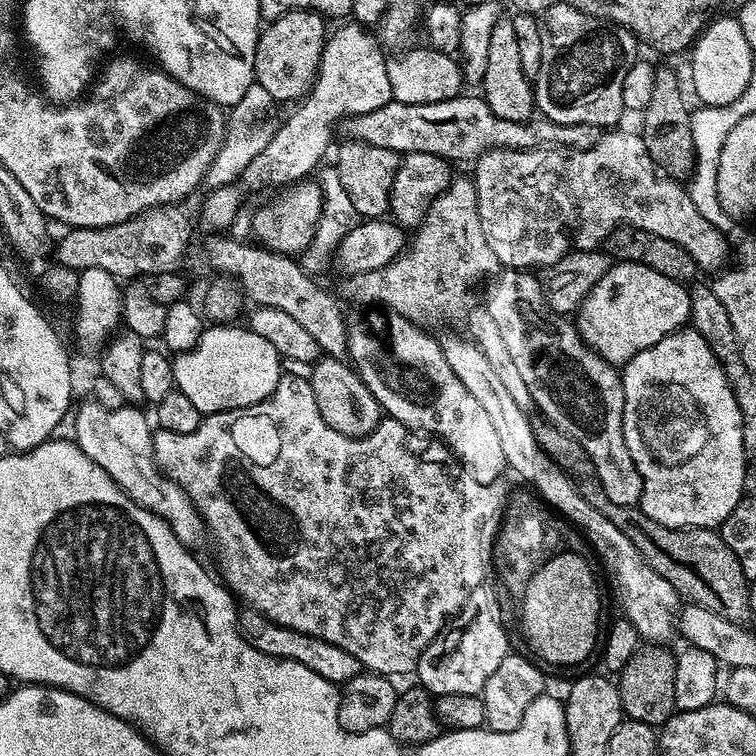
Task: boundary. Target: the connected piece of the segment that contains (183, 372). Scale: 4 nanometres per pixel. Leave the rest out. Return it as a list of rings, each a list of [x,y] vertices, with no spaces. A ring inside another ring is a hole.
[[[208,326],[201,334],[200,341],[188,351],[179,353],[172,360],[175,387],[201,414],[231,412],[234,408],[247,408],[256,396],[256,368],[248,357],[247,327]]]

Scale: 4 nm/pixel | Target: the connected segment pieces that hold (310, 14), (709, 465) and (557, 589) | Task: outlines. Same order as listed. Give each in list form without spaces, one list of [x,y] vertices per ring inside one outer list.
[[[294,9],[292,12],[282,14],[277,20],[271,21],[261,31],[260,41],[256,43],[256,57],[254,58],[254,80],[270,94],[276,102],[282,100],[294,100],[300,102],[312,91],[316,81],[317,72],[322,58],[324,43],[328,39],[330,28],[324,25],[325,17],[310,9]]]
[[[681,330],[672,333],[662,342],[634,354],[634,358],[630,358],[627,364],[623,365],[622,379],[664,380],[660,384],[666,384],[666,388],[658,386],[652,396],[650,394],[648,394],[648,398],[644,396],[642,406],[640,406],[640,396],[638,396],[638,402],[636,402],[636,398],[632,400],[632,396],[630,396],[630,402],[624,402],[626,442],[630,442],[630,440],[634,442],[634,438],[640,432],[640,428],[636,428],[638,424],[636,424],[632,408],[638,408],[638,412],[640,412],[640,408],[644,408],[642,426],[656,426],[662,416],[664,416],[664,426],[672,426],[672,422],[678,424],[676,416],[672,414],[672,404],[666,404],[664,400],[670,396],[676,398],[676,394],[672,394],[672,390],[678,392],[676,388],[682,390],[682,386],[692,390],[692,394],[696,394],[692,398],[692,400],[696,400],[692,408],[696,410],[696,404],[698,404],[698,410],[702,412],[702,418],[700,416],[686,418],[686,420],[702,420],[702,422],[688,422],[684,426],[708,426],[708,438],[712,434],[714,442],[716,442],[716,446],[714,446],[714,442],[708,440],[708,452],[698,458],[698,468],[696,468],[696,462],[694,462],[694,468],[692,466],[660,468],[648,460],[648,452],[642,448],[642,442],[640,442],[640,446],[626,446],[626,450],[630,450],[630,458],[634,458],[634,466],[644,483],[639,508],[650,518],[654,518],[654,522],[667,528],[719,529],[724,520],[745,499],[744,423],[736,395],[732,393],[732,388],[724,373],[724,367],[718,362],[718,358],[714,358],[706,338],[702,338],[702,334],[695,330]]]
[[[563,552],[561,556],[551,556],[524,591],[524,632],[528,635],[536,652],[552,664],[580,664],[592,651],[597,651],[596,635],[600,632],[600,588],[596,576],[585,557],[578,552]]]

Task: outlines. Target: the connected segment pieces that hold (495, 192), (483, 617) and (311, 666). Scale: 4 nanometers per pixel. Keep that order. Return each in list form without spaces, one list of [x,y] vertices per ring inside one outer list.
[[[608,130],[603,133],[601,140],[594,146],[589,148],[573,148],[571,146],[545,146],[542,148],[492,148],[489,152],[484,152],[475,161],[476,173],[474,179],[476,181],[476,209],[478,210],[478,218],[482,222],[482,234],[486,234],[486,242],[490,242],[490,250],[494,250],[494,254],[501,262],[501,265],[508,270],[526,270],[526,252],[516,252],[516,242],[520,240],[522,232],[526,230],[526,220],[556,220],[563,225],[568,219],[577,220],[580,224],[592,224],[588,228],[588,232],[598,239],[607,241],[612,233],[617,231],[621,226],[628,228],[642,229],[646,233],[657,234],[660,238],[667,238],[670,242],[676,242],[678,246],[682,246],[687,253],[694,258],[697,267],[701,270],[717,271],[726,256],[726,240],[722,236],[723,231],[716,228],[712,223],[708,222],[696,208],[696,204],[692,202],[689,189],[685,187],[679,180],[671,179],[661,174],[654,161],[650,158],[650,154],[646,150],[646,142],[643,135],[639,131],[636,132],[616,132],[620,130]]]
[[[484,604],[472,616],[472,621],[464,628],[464,633],[456,640],[456,645],[449,652],[440,656],[439,647],[433,646],[420,656],[420,665],[417,675],[419,683],[433,697],[445,696],[446,694],[468,694],[480,696],[483,693],[486,682],[498,666],[510,655],[508,648],[508,632],[496,613],[492,604]]]
[[[245,607],[238,616],[238,627],[241,636],[250,646],[254,646],[262,654],[273,656],[276,660],[293,660],[306,670],[314,670],[314,674],[322,674],[331,684],[343,686],[349,680],[361,675],[362,666],[358,658],[354,658],[346,650],[326,642],[322,638],[314,638],[310,634],[302,634],[298,630],[290,630],[286,626],[278,626],[273,620],[268,620],[261,612]]]

